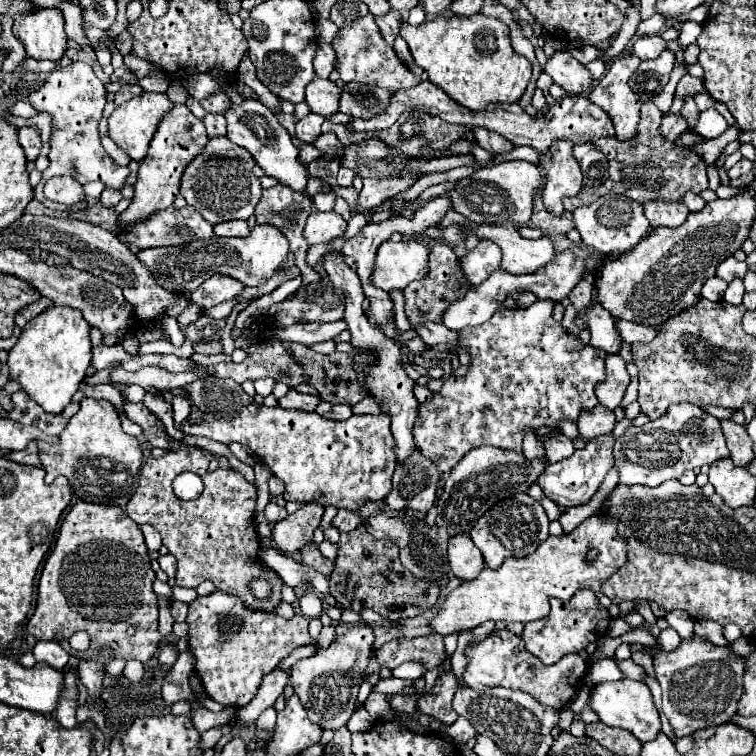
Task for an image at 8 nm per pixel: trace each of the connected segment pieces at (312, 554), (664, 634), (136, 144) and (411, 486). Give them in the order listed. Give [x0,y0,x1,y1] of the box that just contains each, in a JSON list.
[[299,541,335,577],[643,628,682,655],[109,93,173,161],[385,451,441,513]]

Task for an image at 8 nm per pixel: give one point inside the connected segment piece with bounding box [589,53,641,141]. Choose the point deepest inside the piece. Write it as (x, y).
(612, 94)

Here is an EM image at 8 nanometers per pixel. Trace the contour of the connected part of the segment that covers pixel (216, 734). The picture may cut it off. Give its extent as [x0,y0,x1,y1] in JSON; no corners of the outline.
[199,727,221,751]

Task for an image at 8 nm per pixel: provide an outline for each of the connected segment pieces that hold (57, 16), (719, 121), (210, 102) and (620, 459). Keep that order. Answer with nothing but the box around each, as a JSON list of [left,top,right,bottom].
[[13,9,67,61],[695,107,727,139],[201,93,231,113],[613,403,729,487]]

